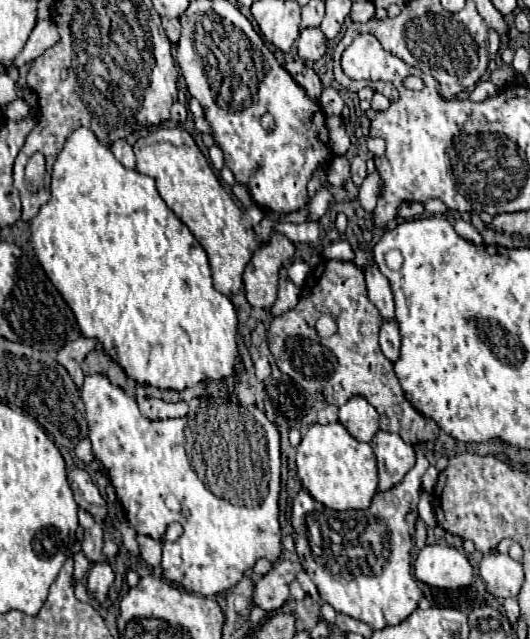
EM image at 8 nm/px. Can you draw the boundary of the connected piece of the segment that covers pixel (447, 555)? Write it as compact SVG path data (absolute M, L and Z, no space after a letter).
M427 545L417 553L415 577L431 587L461 589L473 583L473 567L465 553L451 545Z

